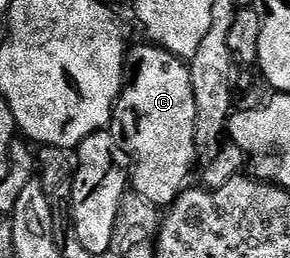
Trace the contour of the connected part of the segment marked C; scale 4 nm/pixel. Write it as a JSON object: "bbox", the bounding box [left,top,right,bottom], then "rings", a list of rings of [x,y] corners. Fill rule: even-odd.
{"bbox":[115,43,198,207],"rings":[[[152,43],[144,44],[134,49],[132,46],[125,58],[126,75],[115,106],[115,125],[121,128],[119,140],[129,156],[132,188],[153,205],[169,207],[186,188],[185,180],[193,169],[193,161],[198,160],[195,147],[195,95],[191,91],[188,64],[182,58],[171,55],[171,51]]]}

